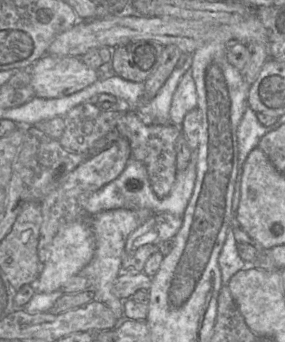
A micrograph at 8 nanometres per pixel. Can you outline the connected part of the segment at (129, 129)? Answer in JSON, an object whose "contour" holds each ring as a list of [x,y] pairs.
{"contour":[[[89,102],[75,106],[63,118],[65,129],[58,139],[63,148],[75,153],[87,154],[99,139],[116,130],[121,137],[128,140],[131,157],[145,165],[156,196],[164,198],[169,194],[177,173],[176,142],[182,133],[180,126],[170,122],[151,124],[143,120],[137,112],[128,108],[123,111],[104,111]]]}

